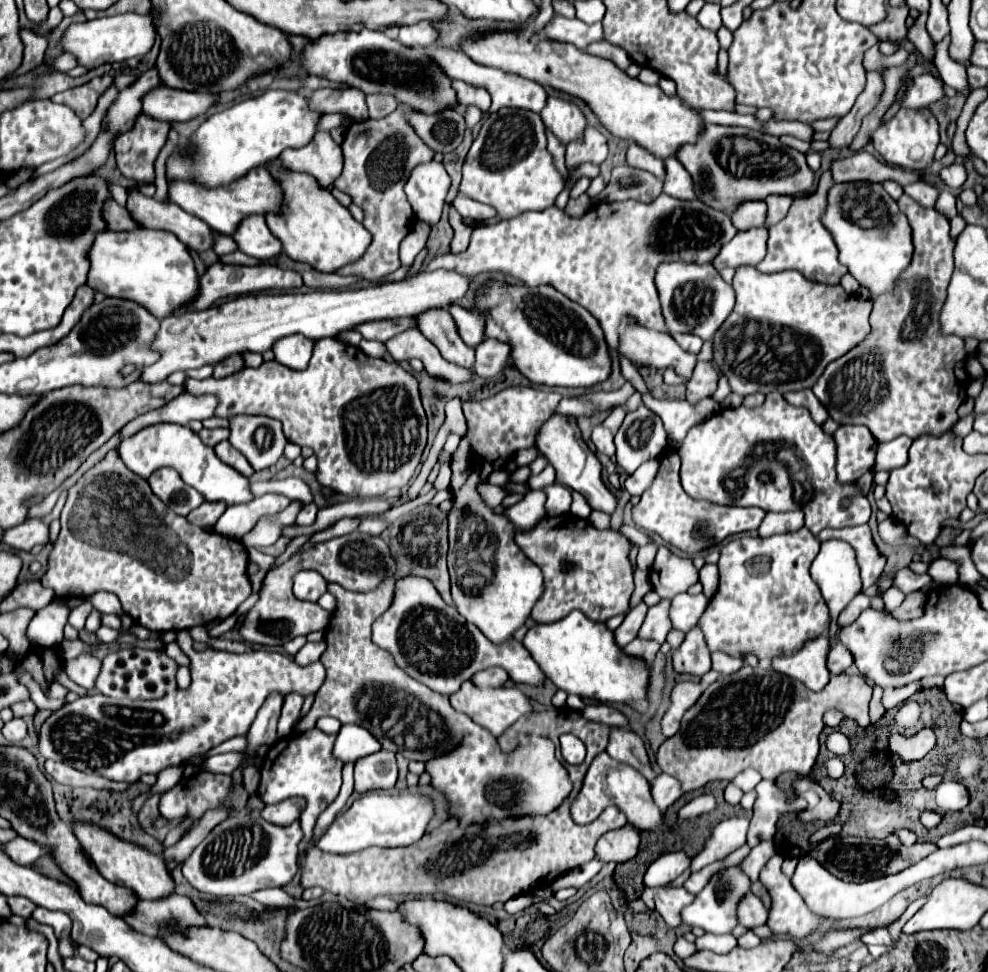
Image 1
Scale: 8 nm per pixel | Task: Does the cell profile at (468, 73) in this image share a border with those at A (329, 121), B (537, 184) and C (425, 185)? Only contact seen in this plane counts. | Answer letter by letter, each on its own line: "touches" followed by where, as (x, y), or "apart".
A: apart
B: touches (515, 107)
C: apart

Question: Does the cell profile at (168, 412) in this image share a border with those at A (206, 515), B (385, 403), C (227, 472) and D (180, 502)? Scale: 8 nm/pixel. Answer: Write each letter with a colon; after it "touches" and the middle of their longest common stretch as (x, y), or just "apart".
A: apart
B: touches (204, 395)
C: touches (155, 424)
D: apart

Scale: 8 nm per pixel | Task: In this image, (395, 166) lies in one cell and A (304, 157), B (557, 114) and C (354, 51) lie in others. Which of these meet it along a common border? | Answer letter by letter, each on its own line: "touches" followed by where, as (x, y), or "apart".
A: touches (343, 164)
B: apart
C: touches (406, 106)

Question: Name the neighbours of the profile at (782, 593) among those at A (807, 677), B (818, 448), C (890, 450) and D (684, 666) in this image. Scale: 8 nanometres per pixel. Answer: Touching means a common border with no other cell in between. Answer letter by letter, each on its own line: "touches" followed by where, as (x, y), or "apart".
A: touches (798, 649)
B: touches (810, 532)
C: apart
D: touches (704, 637)

